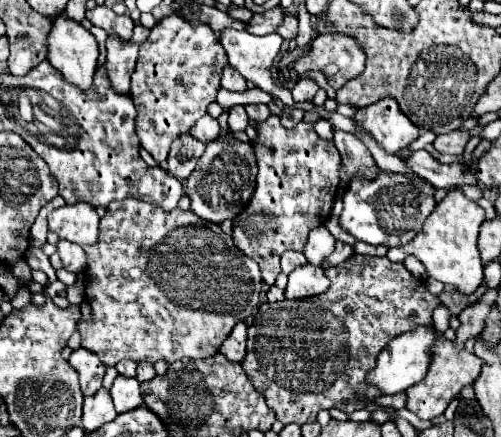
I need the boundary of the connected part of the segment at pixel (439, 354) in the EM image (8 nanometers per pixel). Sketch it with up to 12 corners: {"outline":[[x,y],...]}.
{"outline":[[449,310],[433,312],[429,370],[405,408],[433,420],[481,374],[481,358],[445,338]]}

